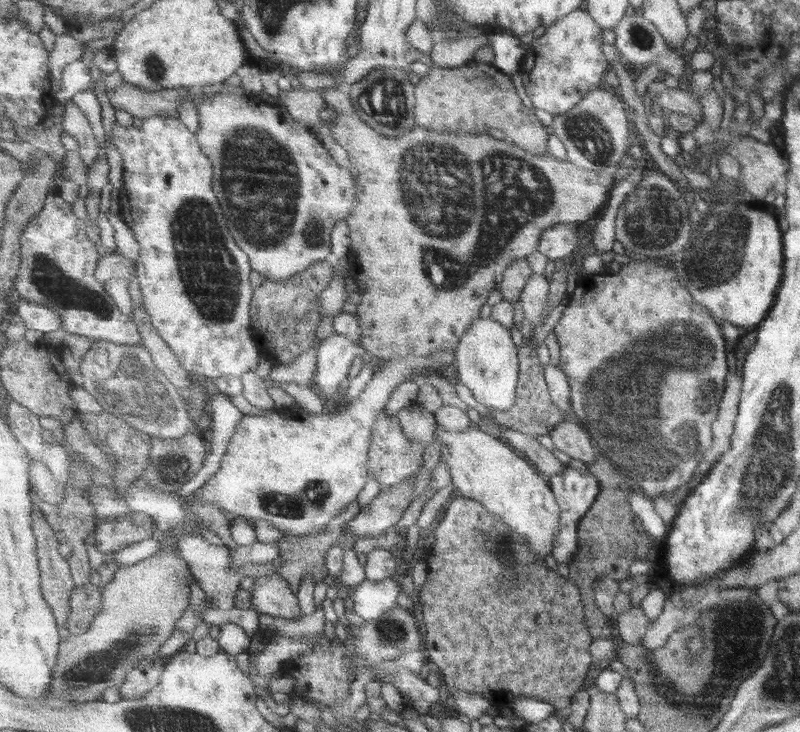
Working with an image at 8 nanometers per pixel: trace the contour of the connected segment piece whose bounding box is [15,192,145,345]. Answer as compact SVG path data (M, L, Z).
M50 192L44 212L25 228L22 252L23 263L15 284L17 297L59 312L68 332L118 344L144 344L137 322L122 313L97 277L101 257L97 244L88 236L87 222L76 216L72 203L60 193Z

